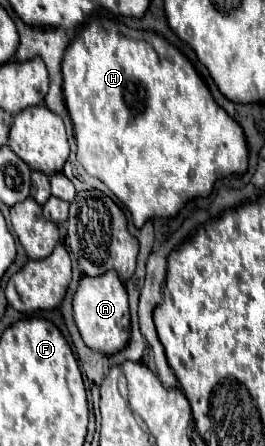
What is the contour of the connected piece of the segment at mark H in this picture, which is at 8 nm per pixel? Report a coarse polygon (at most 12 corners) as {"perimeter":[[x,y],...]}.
{"perimeter":[[90,18],[78,162],[138,228],[246,172],[240,124],[156,32]]}

